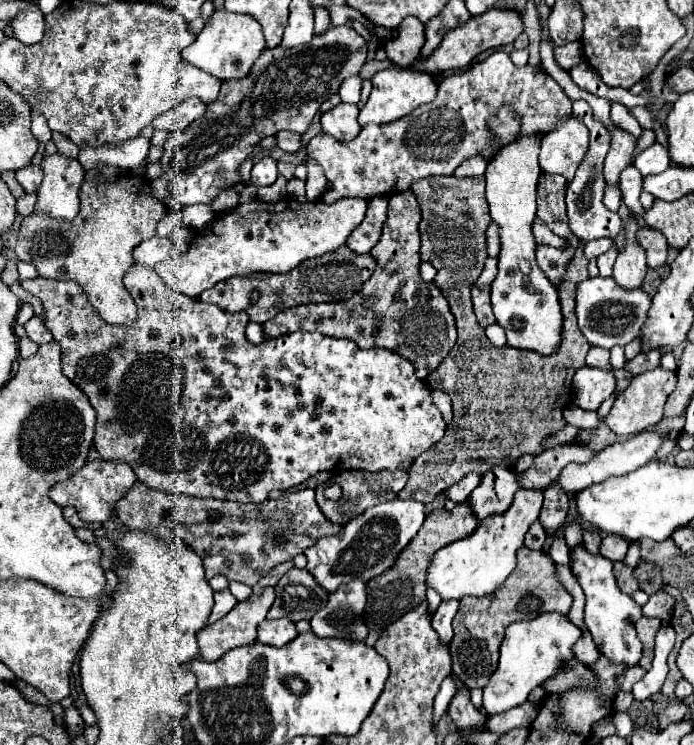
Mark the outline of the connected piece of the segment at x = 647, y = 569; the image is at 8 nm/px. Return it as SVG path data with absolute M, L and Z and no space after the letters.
M640 561L638 567L634 569L634 577L638 579L640 589L644 593L648 593L648 595L654 595L654 593L658 593L658 591L664 589L662 571L658 571L658 567L652 567L652 563Z

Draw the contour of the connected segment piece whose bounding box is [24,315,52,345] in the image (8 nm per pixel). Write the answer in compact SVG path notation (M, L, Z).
M32 317L26 325L26 333L28 333L28 337L34 341L34 343L38 343L38 345L42 345L42 343L48 343L50 339L52 339L52 333L46 329L46 325L44 325L44 321L40 319L40 317Z

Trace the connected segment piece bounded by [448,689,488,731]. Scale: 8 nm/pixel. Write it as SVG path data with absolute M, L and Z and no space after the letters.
M462 689L454 695L454 699L450 701L448 713L452 717L452 721L456 723L458 729L466 729L466 727L484 727L486 725L486 715L482 711L478 711L472 703L470 703L470 695L468 689Z

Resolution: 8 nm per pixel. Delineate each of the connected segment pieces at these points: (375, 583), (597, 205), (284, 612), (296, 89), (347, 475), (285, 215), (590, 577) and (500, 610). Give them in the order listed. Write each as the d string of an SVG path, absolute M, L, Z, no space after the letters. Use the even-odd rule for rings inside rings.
M462 501L456 503L452 511L448 509L434 509L428 517L426 523L422 525L422 531L406 545L406 551L398 555L394 567L390 571L384 571L378 575L378 579L372 579L368 585L368 605L366 605L366 623L368 627L388 627L394 623L398 617L402 617L406 611L412 611L420 603L426 601L426 567L432 559L432 555L442 549L444 545L468 537L474 529L478 527L478 519L474 519L474 511L470 511L470 503Z
M574 101L574 115L588 127L590 131L590 149L586 153L586 159L582 161L582 167L578 167L574 181L568 185L566 189L566 205L568 205L568 223L572 233L580 239L580 241L592 241L592 239L600 239L600 237L608 237L608 239L616 239L622 229L622 217L618 213L612 213L604 207L602 203L602 195L604 195L604 175L602 175L602 167L604 167L604 157L608 153L610 147L610 131L604 123L594 121L592 109L586 101Z
M290 569L280 577L276 589L276 601L268 611L268 619L288 617L292 621L310 619L326 605L328 591L316 583L306 569Z
M330 25L322 35L314 35L314 39L306 43L306 47L286 49L278 45L274 49L266 49L260 55L260 59L252 65L246 77L222 81L218 99L206 105L204 115L198 121L194 121L186 131L172 133L170 139L164 143L164 153L160 157L160 177L168 181L170 195L176 199L176 203L182 209L196 203L210 205L222 189L236 187L242 181L242 177L238 175L238 167L242 161L248 159L252 149L264 137L276 135L278 131L292 131L302 135L312 123L320 105L334 93L338 93L338 87L346 77L356 75L360 71L360 67L366 61L366 53L368 45L364 37L358 35L350 25Z
M340 471L340 473L336 473L332 479L328 479L326 483L322 483L316 489L316 503L318 503L320 511L326 515L326 519L330 519L332 523L338 523L338 525L346 525L350 519L354 519L354 515L364 513L368 507L396 499L398 491L406 485L406 481L408 481L408 473L406 471L378 471L378 473L368 473L368 471ZM334 483L338 483L342 487L344 495L338 501L328 501L324 497L324 489L328 485L334 485Z
M346 197L332 205L324 205L322 201L310 201L300 203L296 199L282 199L276 203L264 203L264 201L252 201L238 205L236 209L228 211L226 215L216 215L202 231L196 231L194 239L190 241L188 253L184 253L178 259L166 259L154 267L154 271L160 275L160 279L170 287L172 291L178 291L180 295L196 299L202 291L214 287L218 281L234 277L234 275L248 275L254 271L268 271L268 273L286 273L300 265L304 259L312 259L318 255L324 255L328 251L334 251L342 247L348 239L348 235L362 223L366 215L368 201L366 199L354 199Z
M584 543L570 549L570 555L574 555L574 563L570 563L570 571L578 579L580 587L584 589L584 595L586 595L584 623L588 625L596 645L614 663L628 663L630 667L638 665L638 659L642 657L642 643L636 637L634 623L642 617L642 609L636 605L636 601L630 595L624 595L618 589L616 579L612 575L610 559L588 553Z
M520 547L518 549L518 565L514 569L514 575L510 575L510 579L506 579L506 583L502 583L502 587L498 587L498 591L494 591L494 595L486 595L480 599L474 597L464 597L460 601L460 611L452 621L454 627L454 639L450 643L450 653L452 653L452 673L468 687L484 687L488 677L496 671L498 665L498 649L500 643L504 639L504 629L514 623L514 621L524 621L524 619L534 619L540 613L560 613L560 615L568 615L572 607L572 595L564 589L564 585L560 583L558 575L556 575L556 565L554 561L548 557L546 551L532 551L528 547Z

